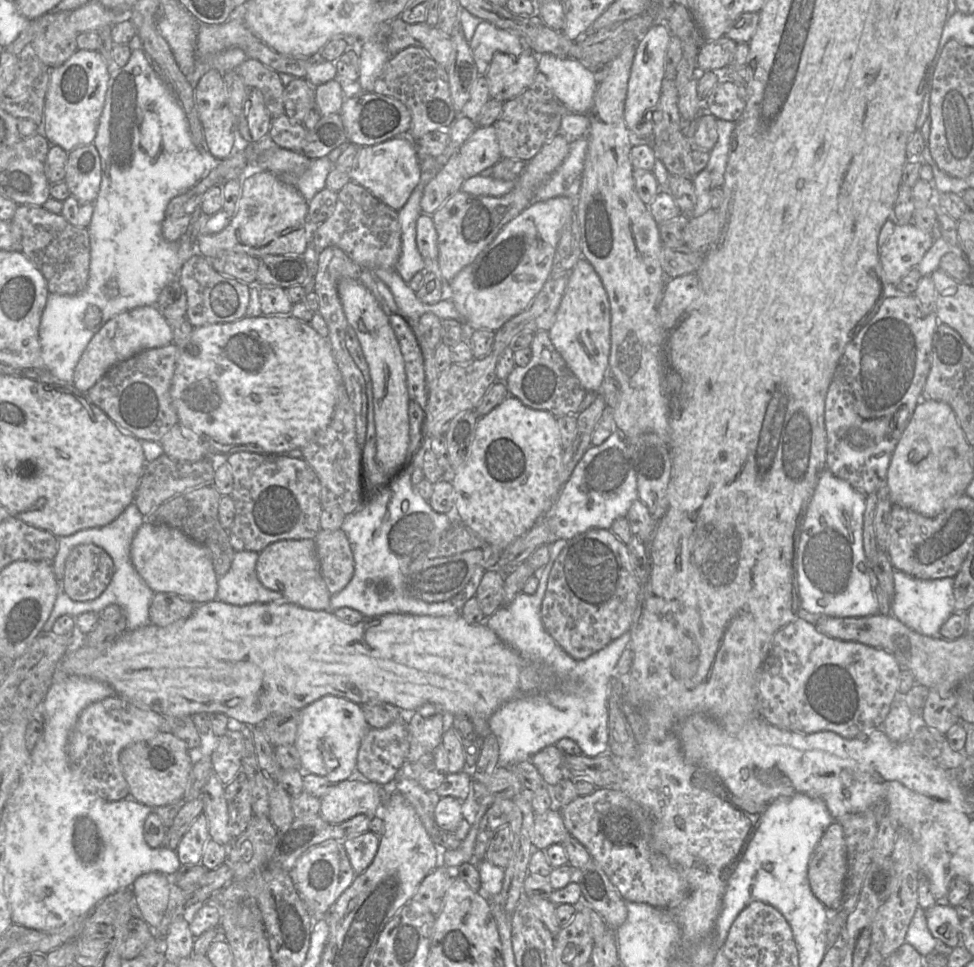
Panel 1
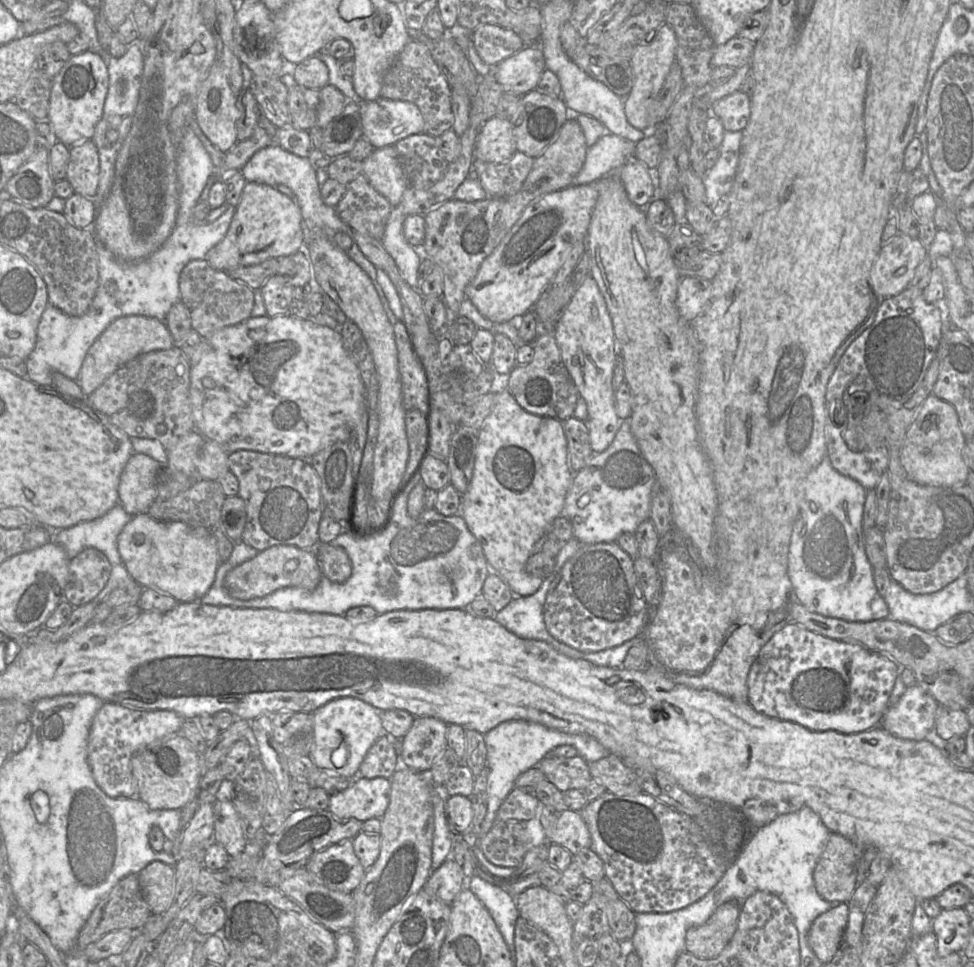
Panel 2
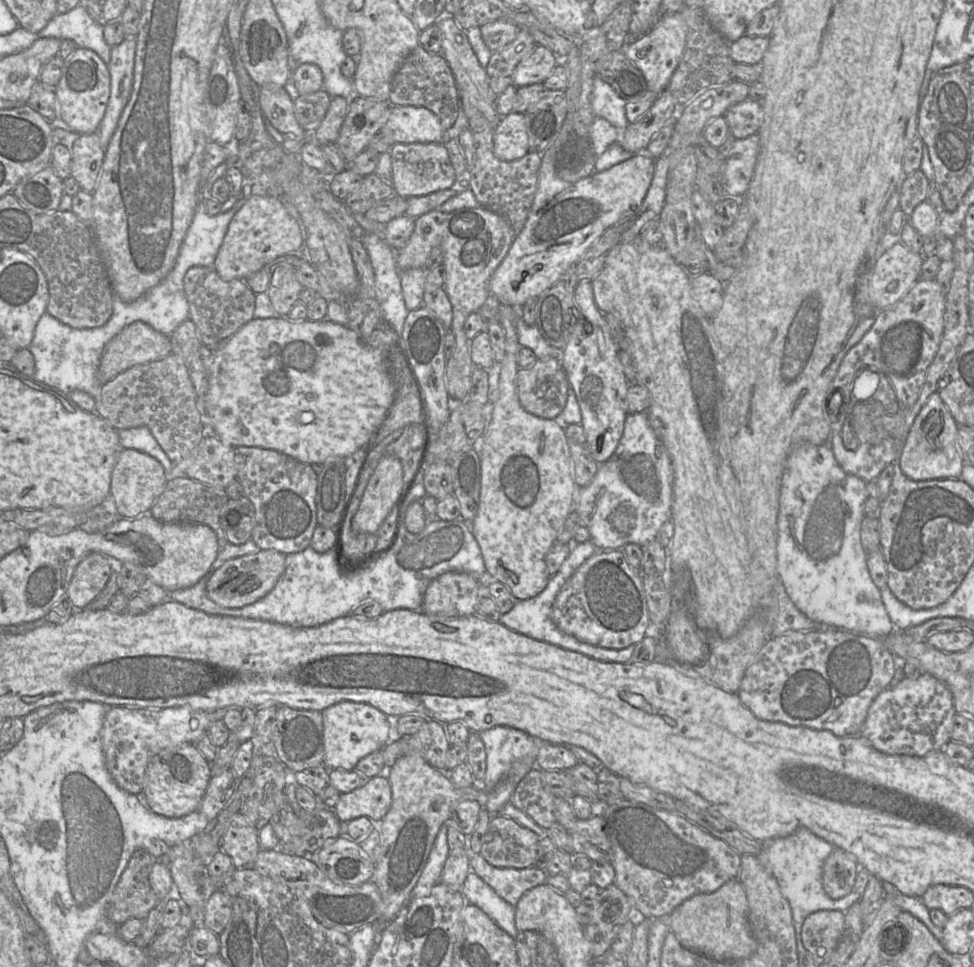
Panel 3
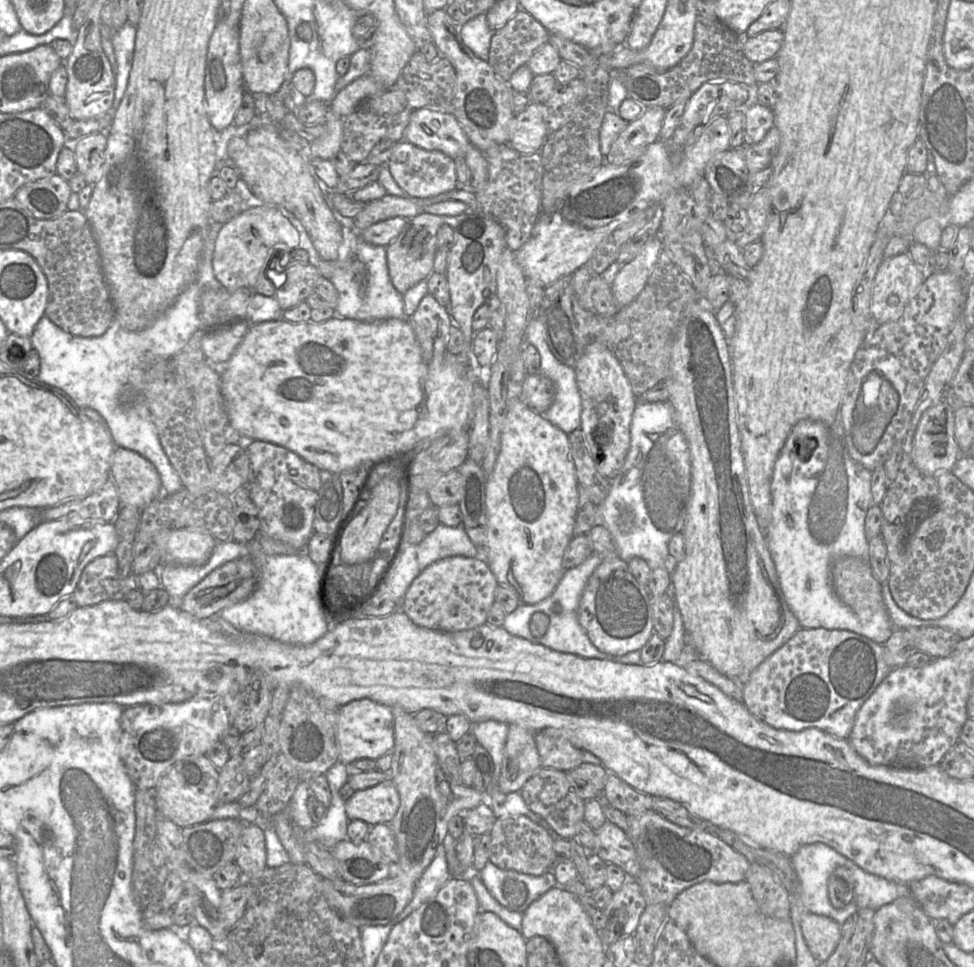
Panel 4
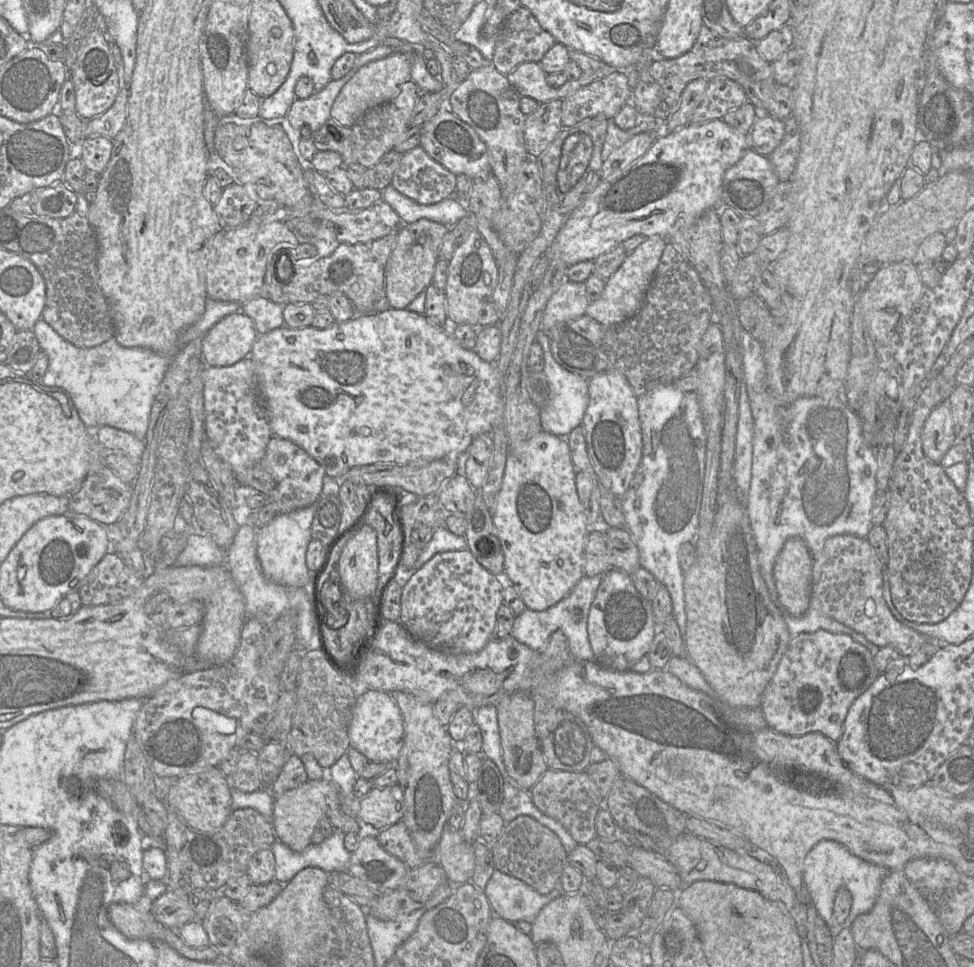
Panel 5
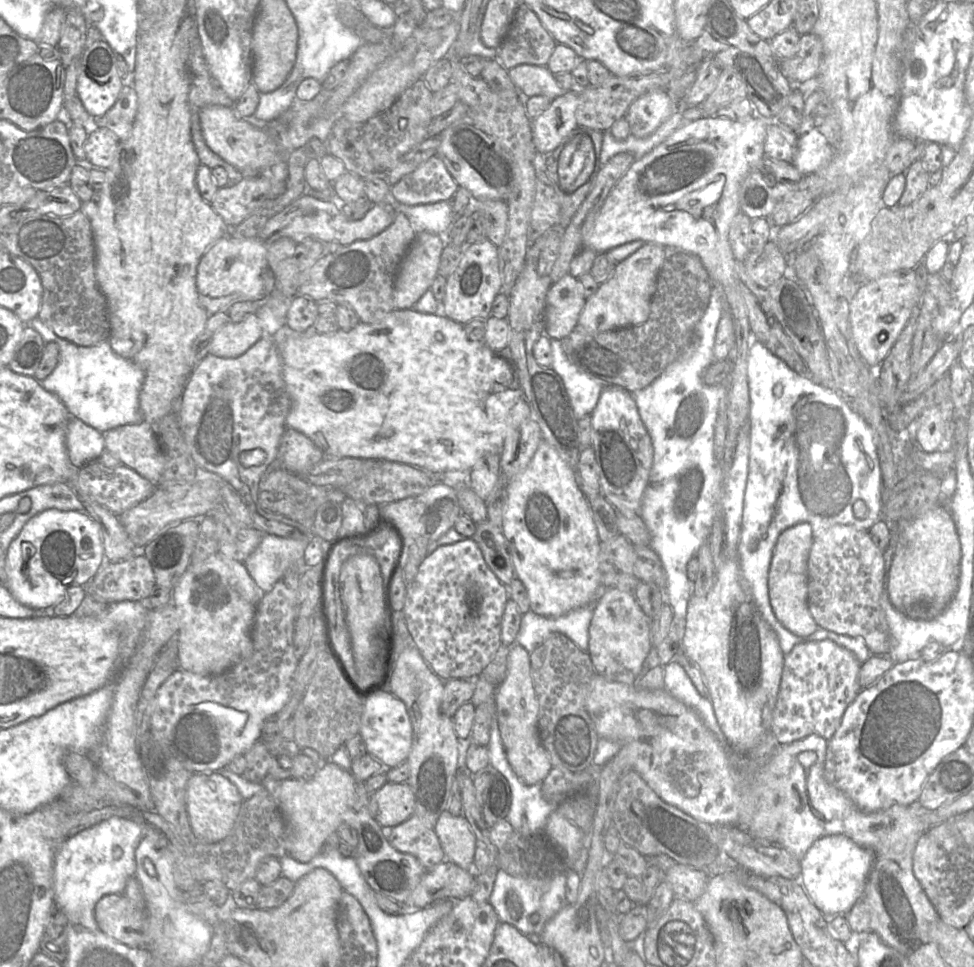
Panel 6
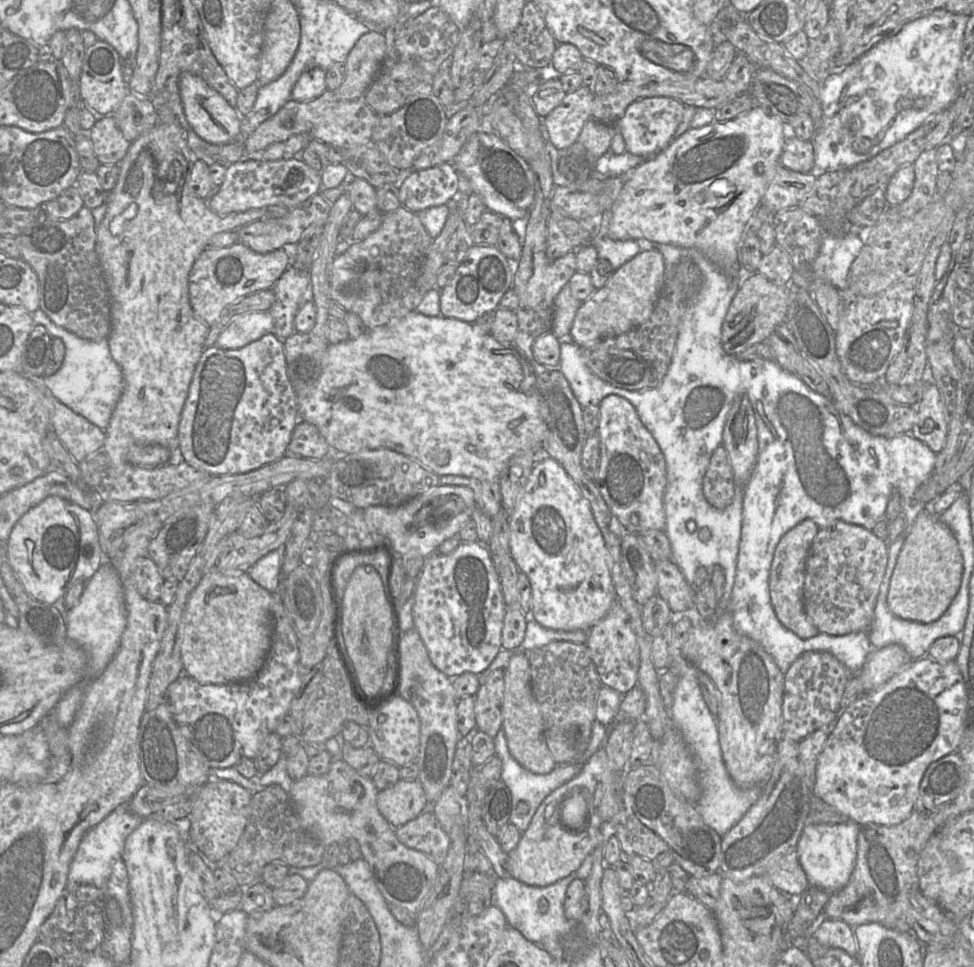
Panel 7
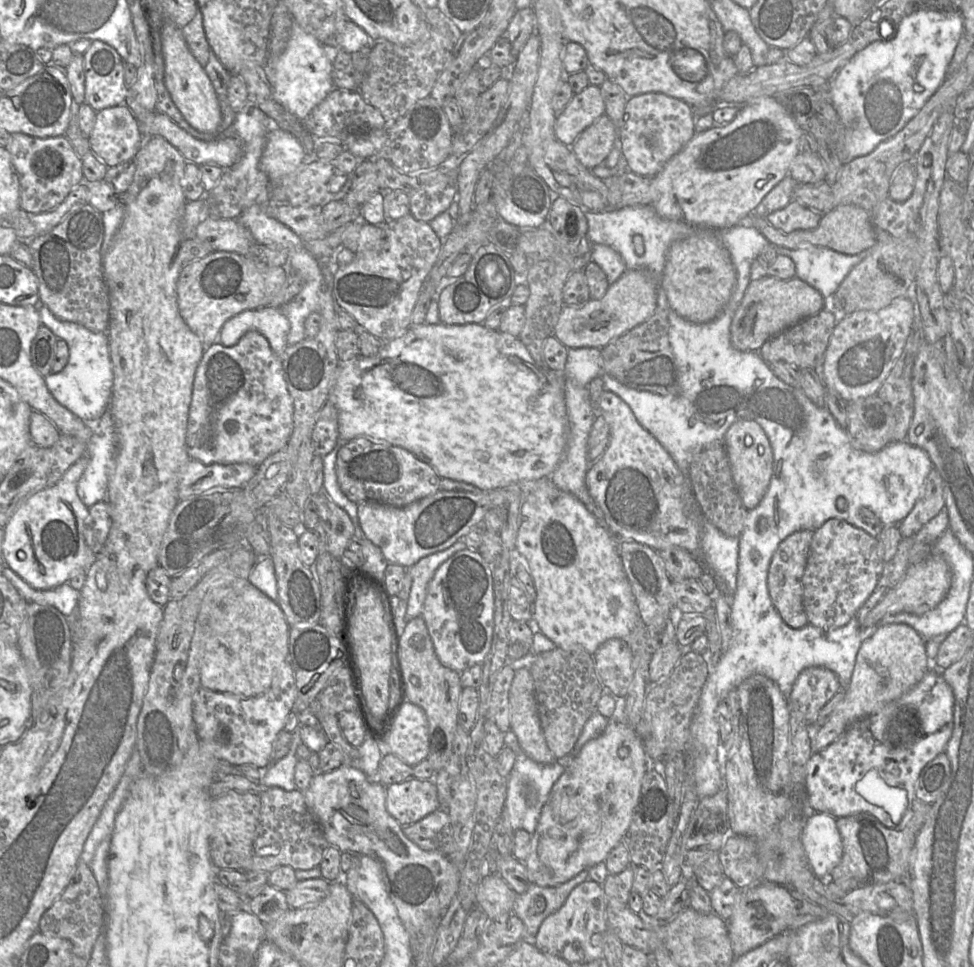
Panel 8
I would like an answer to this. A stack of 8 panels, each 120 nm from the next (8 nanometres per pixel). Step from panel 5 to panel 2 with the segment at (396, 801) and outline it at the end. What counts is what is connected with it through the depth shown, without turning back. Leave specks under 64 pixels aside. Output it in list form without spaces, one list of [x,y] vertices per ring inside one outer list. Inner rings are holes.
[[[357,776],[346,789],[330,794],[327,809],[339,820],[380,819],[388,807],[390,790],[388,778]]]

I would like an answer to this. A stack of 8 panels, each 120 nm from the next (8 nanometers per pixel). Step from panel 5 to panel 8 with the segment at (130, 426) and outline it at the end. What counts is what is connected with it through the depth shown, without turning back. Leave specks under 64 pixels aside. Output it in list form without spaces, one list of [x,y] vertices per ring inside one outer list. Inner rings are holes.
[[[38,305],[38,312],[41,325],[48,327],[58,339],[64,340],[69,349],[69,359],[64,369],[44,377],[47,389],[60,405],[84,422],[93,423],[94,427],[102,414],[109,410],[112,395],[114,376],[107,334],[95,333],[79,324],[60,320],[44,305]]]

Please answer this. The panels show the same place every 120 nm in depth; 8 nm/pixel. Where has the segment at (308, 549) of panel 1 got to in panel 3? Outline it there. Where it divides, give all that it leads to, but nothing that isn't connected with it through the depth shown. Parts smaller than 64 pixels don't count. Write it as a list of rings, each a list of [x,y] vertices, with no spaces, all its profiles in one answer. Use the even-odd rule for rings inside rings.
[[[260,549],[257,553],[240,556],[224,562],[210,577],[206,593],[219,606],[240,608],[267,595],[285,571],[286,554],[275,550]]]

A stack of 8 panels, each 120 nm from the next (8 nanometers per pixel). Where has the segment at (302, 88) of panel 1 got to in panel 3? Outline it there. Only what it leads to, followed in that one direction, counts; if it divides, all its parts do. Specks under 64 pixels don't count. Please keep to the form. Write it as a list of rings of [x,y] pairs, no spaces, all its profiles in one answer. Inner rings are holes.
[[[325,90],[310,94],[299,94],[294,101],[294,112],[298,123],[312,135],[327,113],[332,97]]]

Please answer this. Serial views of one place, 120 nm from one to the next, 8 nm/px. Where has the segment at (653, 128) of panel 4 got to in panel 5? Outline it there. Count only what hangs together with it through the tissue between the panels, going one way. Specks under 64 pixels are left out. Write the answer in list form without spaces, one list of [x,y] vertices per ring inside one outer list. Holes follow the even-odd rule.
[[[654,132],[639,133],[613,150],[608,158],[603,161],[601,179],[614,177],[631,166],[648,151],[657,137]]]

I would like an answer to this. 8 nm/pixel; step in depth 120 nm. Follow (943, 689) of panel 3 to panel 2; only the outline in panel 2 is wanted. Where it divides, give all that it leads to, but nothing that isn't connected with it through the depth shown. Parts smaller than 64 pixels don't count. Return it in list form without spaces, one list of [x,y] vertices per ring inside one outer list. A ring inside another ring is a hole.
[[[920,685],[906,688],[899,701],[888,707],[880,726],[886,732],[906,740],[938,742],[934,734],[939,704]]]

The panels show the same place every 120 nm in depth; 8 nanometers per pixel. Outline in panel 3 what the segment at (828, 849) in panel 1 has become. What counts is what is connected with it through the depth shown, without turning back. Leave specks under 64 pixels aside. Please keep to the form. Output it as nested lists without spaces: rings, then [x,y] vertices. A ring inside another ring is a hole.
[[[834,847],[823,864],[822,885],[832,899],[847,896],[856,881],[860,869],[857,861],[846,851]]]

